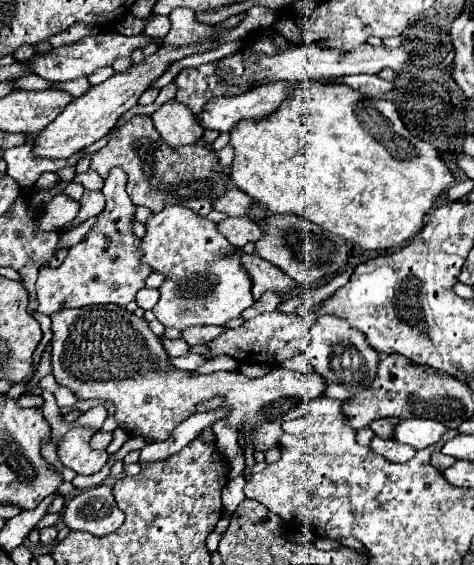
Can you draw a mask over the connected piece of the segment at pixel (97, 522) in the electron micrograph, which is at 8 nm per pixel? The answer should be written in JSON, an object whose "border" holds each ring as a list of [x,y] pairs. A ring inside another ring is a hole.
{"border":[[[95,486],[83,490],[79,496],[67,502],[63,520],[71,530],[105,536],[115,532],[123,524],[125,514],[121,512],[121,508],[117,508],[115,496],[109,486]]]}

